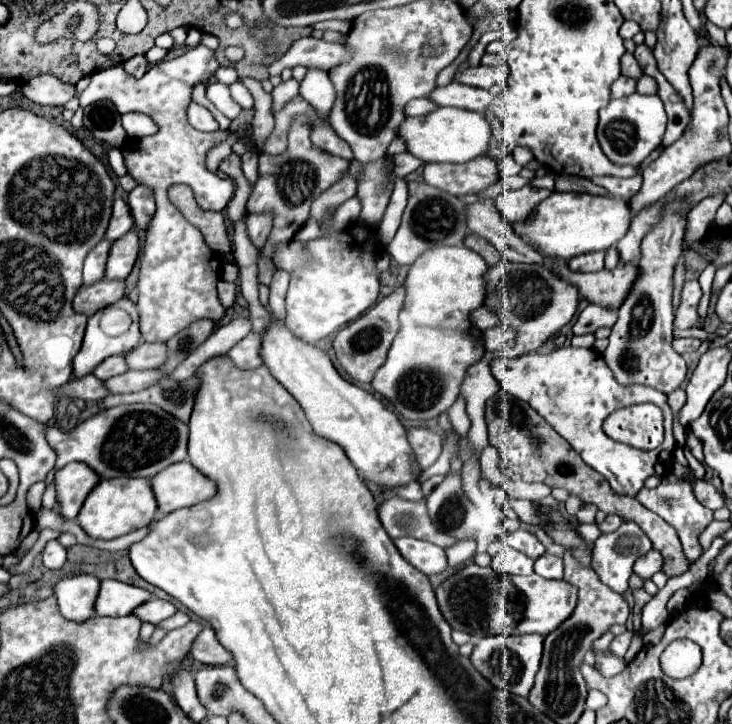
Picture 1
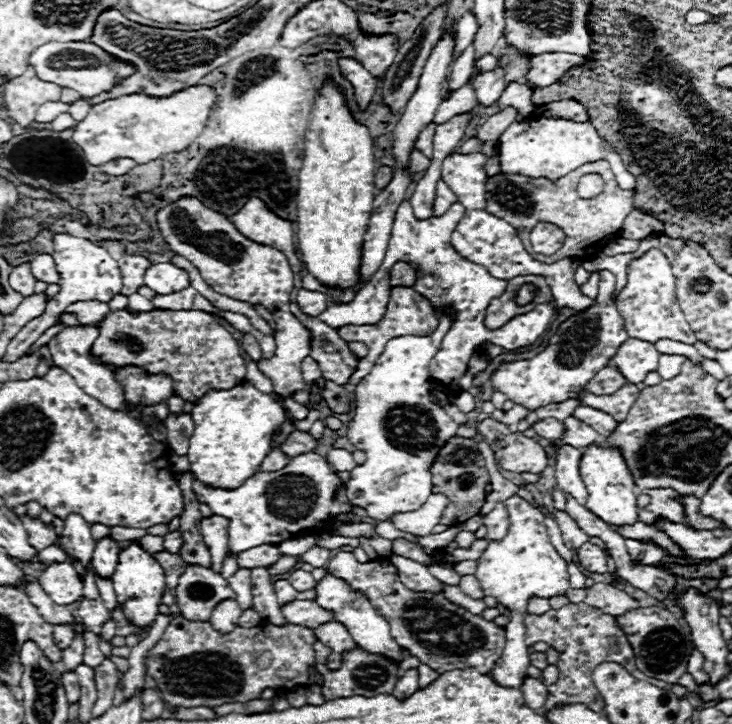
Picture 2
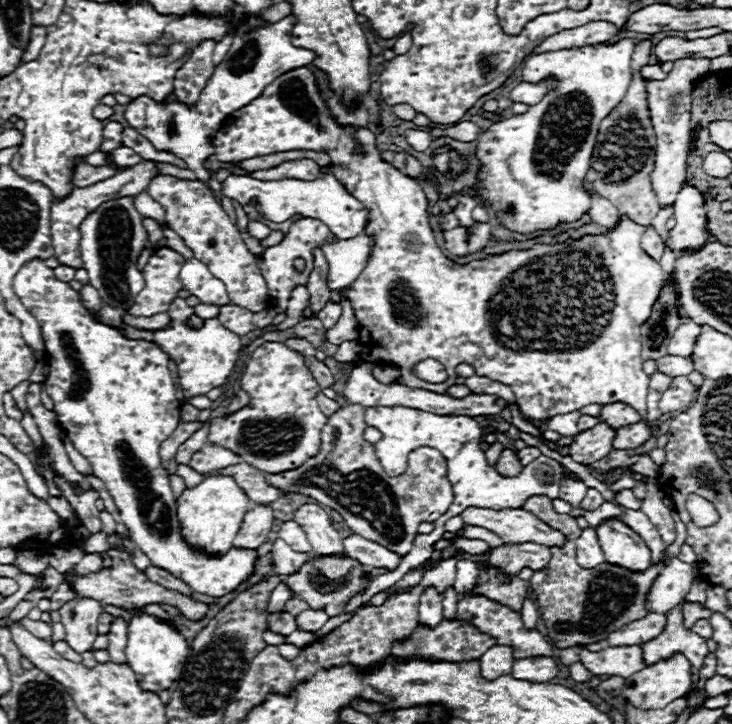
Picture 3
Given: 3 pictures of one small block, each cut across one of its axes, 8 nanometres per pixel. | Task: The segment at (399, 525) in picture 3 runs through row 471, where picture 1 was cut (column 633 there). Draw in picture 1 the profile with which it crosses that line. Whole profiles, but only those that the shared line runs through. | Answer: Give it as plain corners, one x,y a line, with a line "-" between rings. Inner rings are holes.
672,200
658,224
642,240
642,258
638,268
644,276
638,278
634,292
624,300
618,320
612,326
610,344
604,350
604,360
614,372
614,378
622,384
646,384
664,394
670,394
682,386
686,376
686,362
672,348
672,272
680,256
680,242
684,236
688,206
682,200
-
651,403
622,408
606,418
604,432
622,444
652,450
664,440
663,414

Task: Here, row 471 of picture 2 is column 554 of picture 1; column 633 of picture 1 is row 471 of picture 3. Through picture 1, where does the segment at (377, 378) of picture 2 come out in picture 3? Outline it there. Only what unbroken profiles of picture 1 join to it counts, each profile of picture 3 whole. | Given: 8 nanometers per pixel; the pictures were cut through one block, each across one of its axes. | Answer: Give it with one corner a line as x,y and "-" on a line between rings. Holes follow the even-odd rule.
388,406
388,408
366,408
364,412
364,422
366,426
372,426
380,430
382,438
374,444
376,458
380,460
384,472
388,476
398,476
408,468
408,454
416,448
430,446
436,448
448,464
448,480
452,484
454,492
454,502
450,504
448,512
436,520
434,528
442,532
446,520
452,516
460,516
466,508
492,508
492,510
504,510
504,508
522,508
522,504
530,496
548,496
548,498
558,498
560,490
560,480
564,478
564,468
560,462
540,456
532,464
528,464
518,476
500,476
486,460
484,450
480,448
482,444
482,428
478,422
470,416
454,416
454,414
430,414
424,410
416,408
406,408
406,406

